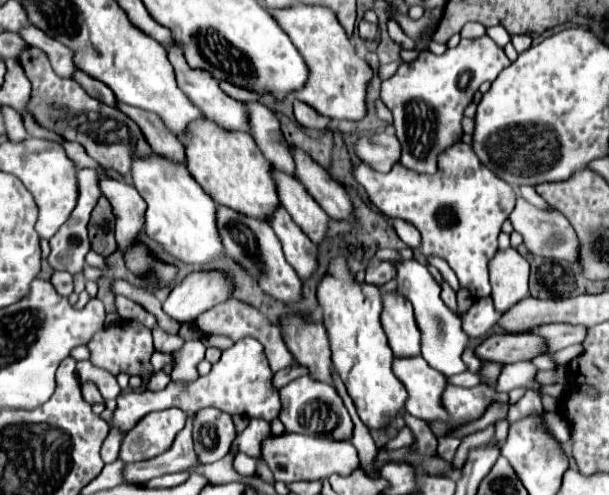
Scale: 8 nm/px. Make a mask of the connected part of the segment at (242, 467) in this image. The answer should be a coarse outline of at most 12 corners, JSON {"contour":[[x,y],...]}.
{"contour":[[235,455],[235,471],[243,477],[255,475],[257,459]]}

